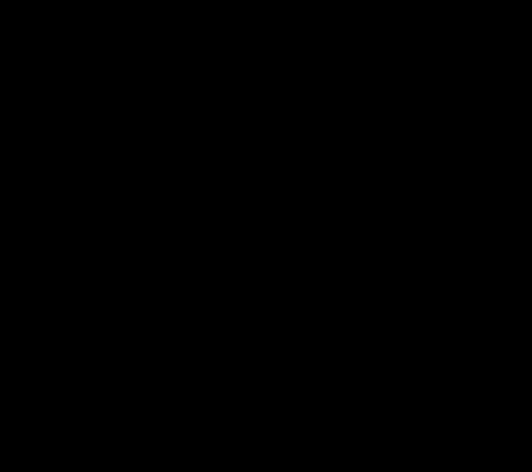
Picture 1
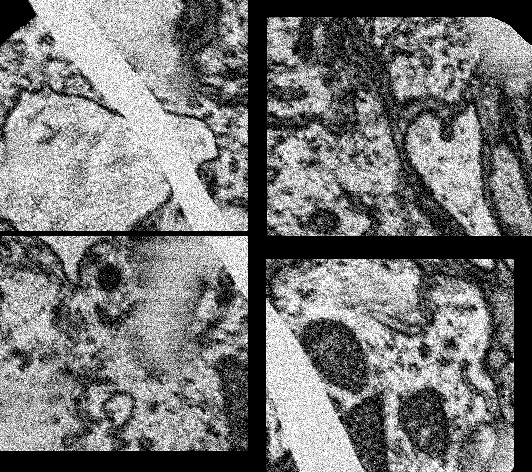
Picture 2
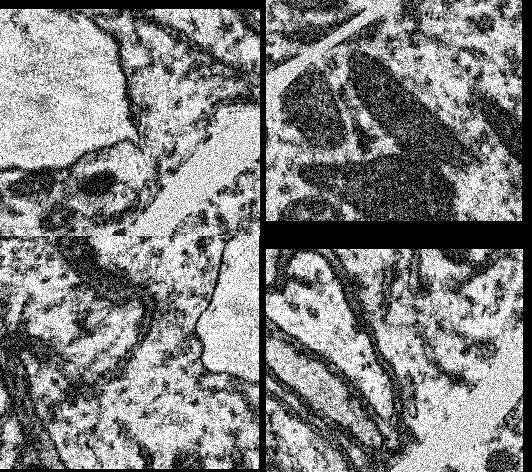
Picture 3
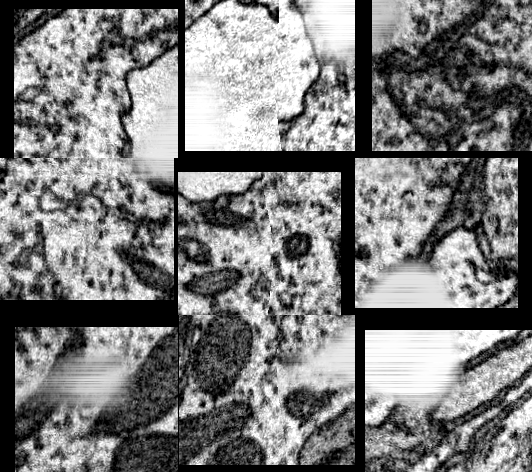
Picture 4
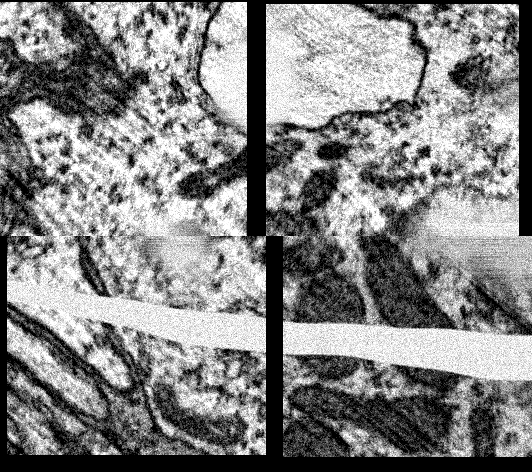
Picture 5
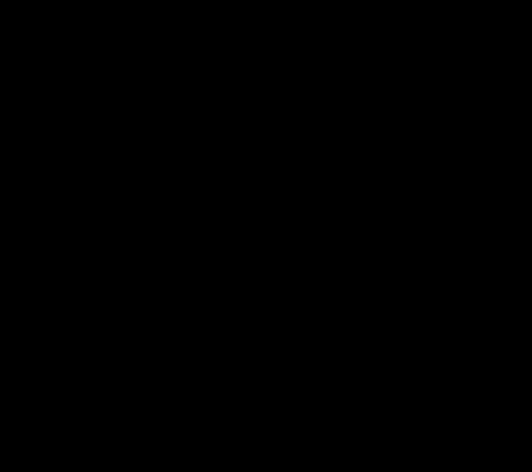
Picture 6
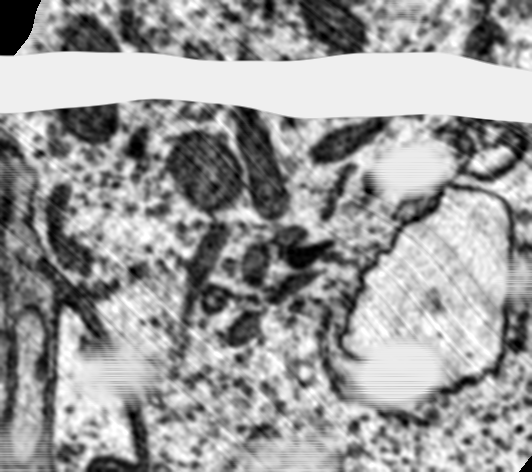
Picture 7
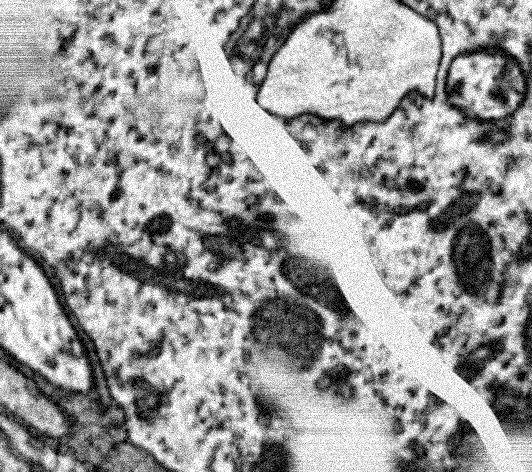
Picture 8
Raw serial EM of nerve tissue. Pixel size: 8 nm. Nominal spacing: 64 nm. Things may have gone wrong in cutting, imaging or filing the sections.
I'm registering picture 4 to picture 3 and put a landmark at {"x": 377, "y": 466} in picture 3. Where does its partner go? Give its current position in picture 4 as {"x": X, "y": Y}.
{"x": 426, "y": 448}

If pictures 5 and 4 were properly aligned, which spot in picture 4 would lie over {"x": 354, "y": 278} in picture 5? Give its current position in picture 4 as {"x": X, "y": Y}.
{"x": 208, "y": 317}

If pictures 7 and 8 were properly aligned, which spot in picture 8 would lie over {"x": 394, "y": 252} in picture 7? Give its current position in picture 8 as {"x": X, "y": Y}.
{"x": 363, "y": 118}

